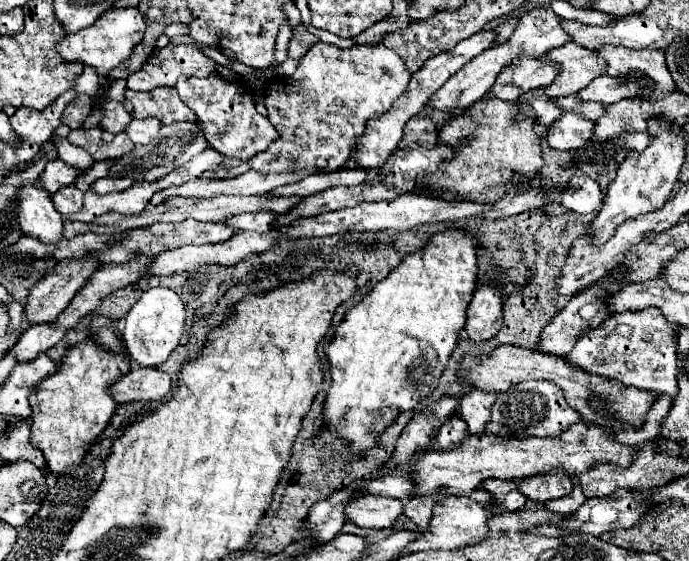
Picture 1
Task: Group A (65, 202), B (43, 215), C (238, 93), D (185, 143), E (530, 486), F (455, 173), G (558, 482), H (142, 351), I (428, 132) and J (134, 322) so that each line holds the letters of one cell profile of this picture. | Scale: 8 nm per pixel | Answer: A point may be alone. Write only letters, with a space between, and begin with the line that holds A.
A
B
C
D
E G
F
H J
I

